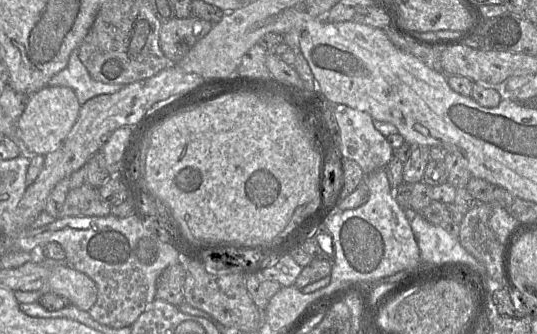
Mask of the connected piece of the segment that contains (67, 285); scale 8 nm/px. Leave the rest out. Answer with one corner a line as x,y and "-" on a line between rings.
65,263
52,270
47,291
62,296
69,304
83,311
89,311
94,306
98,295
97,286
89,276

